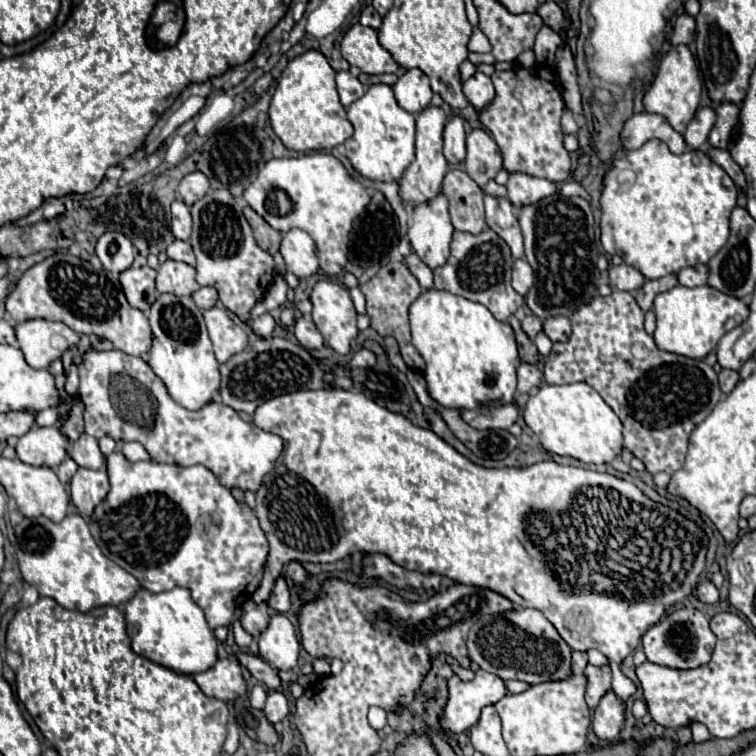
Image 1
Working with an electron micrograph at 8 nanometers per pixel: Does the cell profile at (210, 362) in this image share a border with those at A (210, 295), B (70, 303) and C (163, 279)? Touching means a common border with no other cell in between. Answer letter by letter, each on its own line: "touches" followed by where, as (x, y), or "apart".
A: touches (195, 304)
B: touches (151, 334)
C: touches (174, 294)

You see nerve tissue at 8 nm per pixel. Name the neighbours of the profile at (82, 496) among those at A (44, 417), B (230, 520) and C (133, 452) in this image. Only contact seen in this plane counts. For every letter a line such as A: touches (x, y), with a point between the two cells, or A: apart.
A: apart
B: touches (109, 486)
C: apart

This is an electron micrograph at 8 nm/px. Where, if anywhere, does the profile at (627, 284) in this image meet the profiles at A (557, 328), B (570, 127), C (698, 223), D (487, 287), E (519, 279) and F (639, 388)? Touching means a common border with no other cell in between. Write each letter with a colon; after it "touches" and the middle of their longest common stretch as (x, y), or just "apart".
A: apart
B: apart
C: touches (636, 269)
D: apart
E: apart
F: touches (623, 290)

